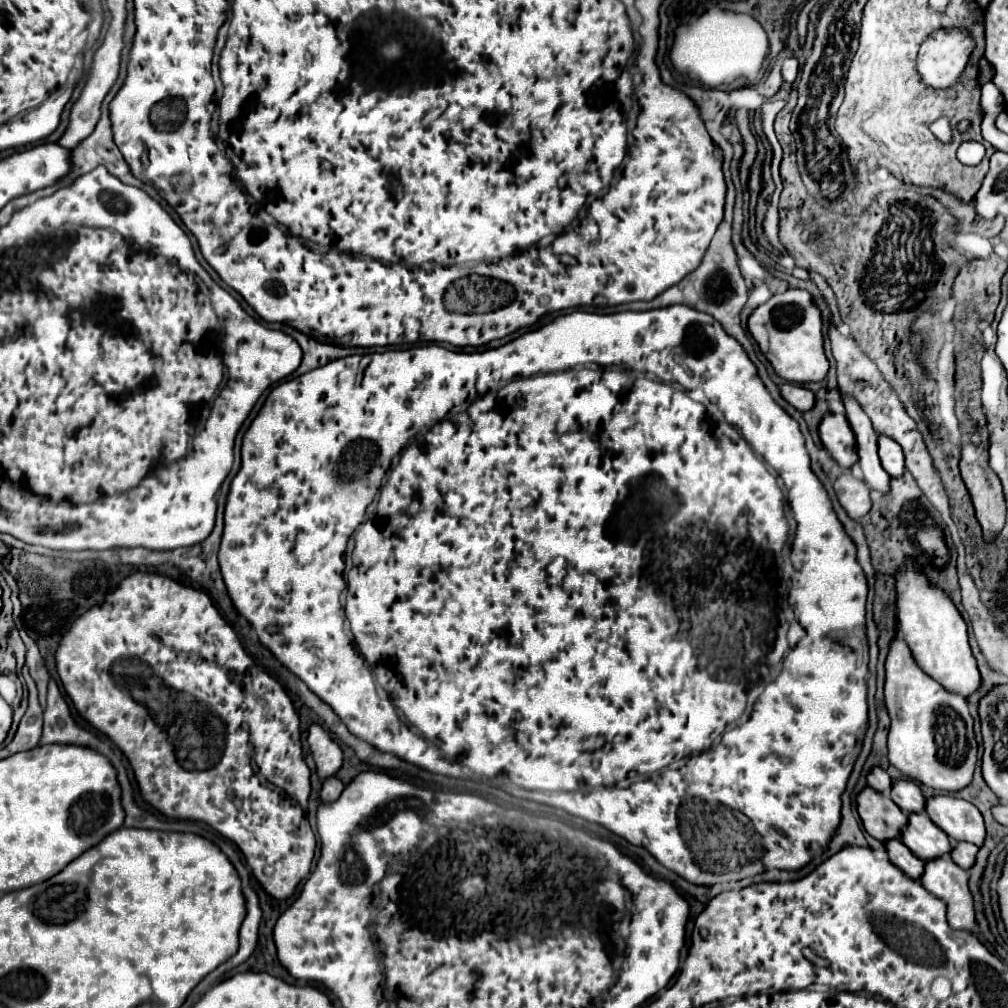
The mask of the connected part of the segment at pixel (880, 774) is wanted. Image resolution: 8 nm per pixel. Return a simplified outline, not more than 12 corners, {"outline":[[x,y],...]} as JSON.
{"outline":[[882,768],[868,774],[868,786],[878,794],[892,790],[892,780]]}

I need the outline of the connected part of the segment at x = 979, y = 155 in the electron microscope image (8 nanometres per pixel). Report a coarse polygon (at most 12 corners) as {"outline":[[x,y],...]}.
{"outline":[[962,142],[958,160],[978,164],[986,156],[980,142]]}

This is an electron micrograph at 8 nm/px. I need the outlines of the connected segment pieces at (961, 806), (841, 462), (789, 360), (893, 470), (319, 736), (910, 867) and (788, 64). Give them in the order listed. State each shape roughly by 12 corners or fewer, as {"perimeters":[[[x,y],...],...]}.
{"perimeters":[[[952,796],[926,802],[930,820],[952,842],[984,844],[984,820]],[[844,414],[820,422],[820,440],[840,468],[858,462],[856,436]],[[790,288],[748,330],[784,380],[826,378],[822,314]],[[878,438],[882,468],[892,476],[904,474],[902,446],[892,438]],[[320,726],[308,734],[320,780],[342,766],[342,750]],[[900,840],[886,842],[890,862],[908,878],[922,878],[924,862]],[[784,60],[784,82],[794,82],[798,76],[798,60]]]}

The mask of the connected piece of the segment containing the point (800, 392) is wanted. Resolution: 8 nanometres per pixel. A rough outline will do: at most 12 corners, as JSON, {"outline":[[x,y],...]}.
{"outline":[[782,384],[780,392],[796,410],[808,412],[816,404],[812,390]]}

